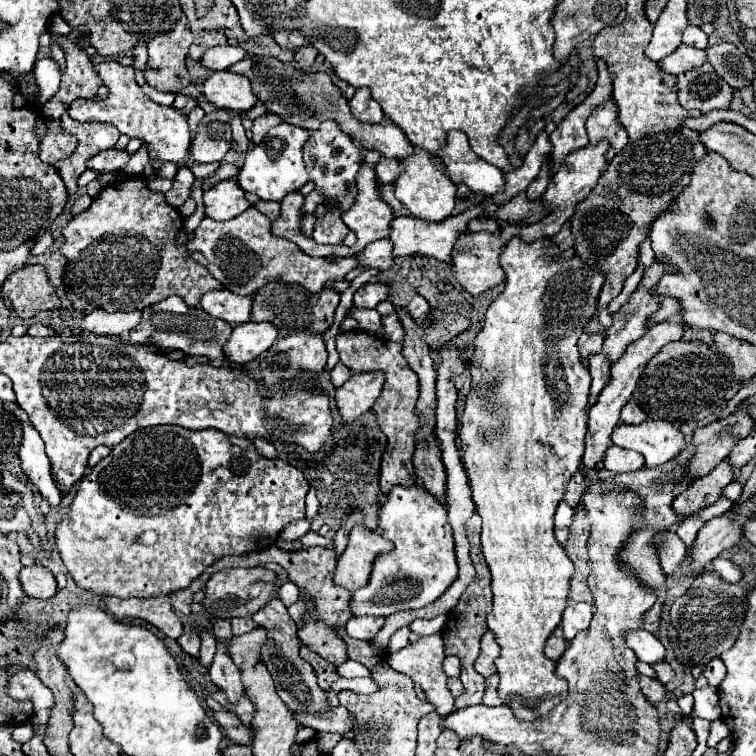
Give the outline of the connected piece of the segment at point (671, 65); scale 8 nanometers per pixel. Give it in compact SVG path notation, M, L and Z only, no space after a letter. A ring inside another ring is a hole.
M682 44L680 48L676 48L676 52L668 54L664 60L660 60L660 68L666 74L680 74L680 72L688 72L692 68L698 68L704 62L706 62L704 50Z

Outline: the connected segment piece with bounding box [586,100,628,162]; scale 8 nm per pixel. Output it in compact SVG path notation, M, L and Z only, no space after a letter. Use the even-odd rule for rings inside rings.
M614 100L596 108L592 112L592 116L588 118L586 128L588 128L588 138L590 138L592 146L602 140L606 140L610 144L610 148L606 152L606 162L612 160L612 156L616 156L628 144L628 134L622 128L622 124L618 122L618 108L616 108Z

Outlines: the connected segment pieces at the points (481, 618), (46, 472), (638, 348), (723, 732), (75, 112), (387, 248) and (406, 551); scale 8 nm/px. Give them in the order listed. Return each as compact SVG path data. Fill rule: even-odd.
M474 512L466 520L464 526L466 526L466 538L470 542L470 558L472 558L472 564L476 568L476 576L468 584L464 594L460 596L460 602L448 612L448 624L442 630L442 640L444 640L446 654L458 656L460 662L462 662L462 674L472 678L474 660L480 654L480 640L482 640L482 636L486 632L486 614L492 610L492 590L490 590L490 570L488 570L486 560L484 560L484 556L480 552L480 516ZM474 644L476 644L476 650L474 650Z
M30 422L20 424L22 424L22 442L18 456L22 460L22 470L28 476L28 480L38 486L40 494L48 500L48 504L52 508L58 508L62 494L58 492L54 478L50 474L50 460L44 452L44 442Z
M674 320L660 322L660 324L652 326L652 328L648 328L648 332L646 332L640 340L628 344L624 356L620 356L620 360L616 360L616 364L612 364L612 376L610 376L608 384L604 386L604 392L600 392L596 404L588 410L586 452L584 452L584 456L582 456L584 468L594 468L594 466L598 466L598 464L602 462L604 452L606 452L608 446L610 446L610 434L612 434L614 426L620 422L620 410L622 410L622 406L628 402L628 398L632 396L632 392L634 392L634 388L636 388L636 382L638 382L642 370L646 368L646 364L650 362L650 358L652 358L654 354L658 354L660 348L666 346L668 342L680 340L682 334L684 334L684 330L686 330L686 328L684 328L682 322L674 322Z
M716 720L710 724L710 736L708 736L708 742L706 746L708 748L714 748L720 740L724 740L728 736L728 726L722 722L722 720Z
M108 60L102 64L96 64L96 74L102 80L102 84L110 90L106 98L78 98L70 104L68 114L72 120L78 122L104 122L118 128L120 134L126 134L128 138L140 138L142 144L148 148L150 160L160 162L174 162L184 164L188 160L188 146L190 146L190 130L188 130L188 118L174 110L172 106L160 106L152 102L144 92L142 86L134 80L132 66L122 66L116 60Z
M388 238L384 240L374 240L372 244L368 244L362 252L354 254L360 260L362 268L376 268L378 272L390 270L392 268L392 242Z
M394 486L388 492L386 502L380 506L378 526L382 530L382 536L394 544L394 550L380 554L372 564L372 574L370 574L368 584L364 588L352 592L352 616L354 618L358 618L358 616L390 616L390 614L406 610L406 608L424 608L426 604L440 598L458 576L452 528L448 526L446 508L432 494L428 494L428 490L418 488L418 486L410 486L410 488Z

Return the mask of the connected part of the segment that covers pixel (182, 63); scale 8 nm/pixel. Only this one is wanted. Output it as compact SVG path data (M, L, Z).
M178 24L172 28L172 32L157 35L150 40L150 70L146 72L148 84L160 92L176 92L192 84L186 70L186 54L192 44L190 28Z

